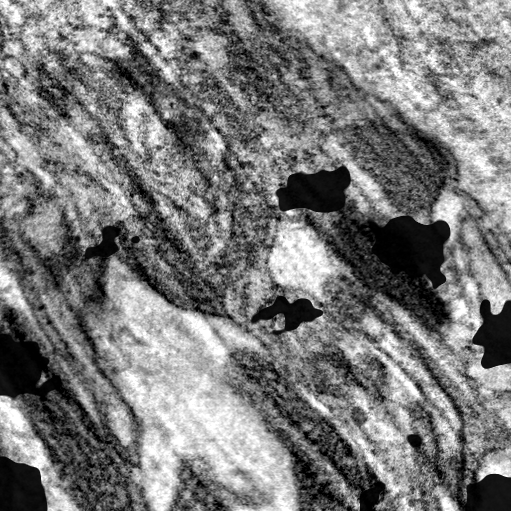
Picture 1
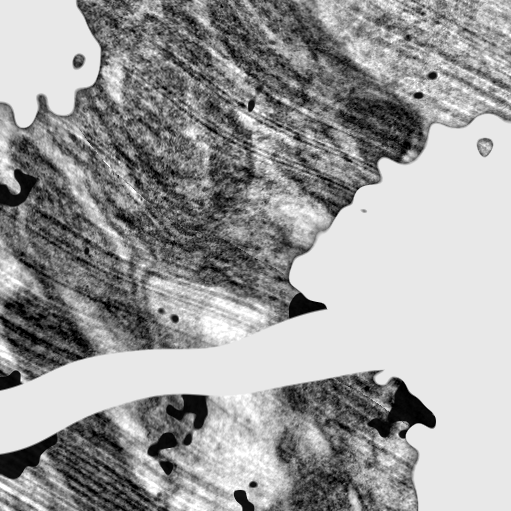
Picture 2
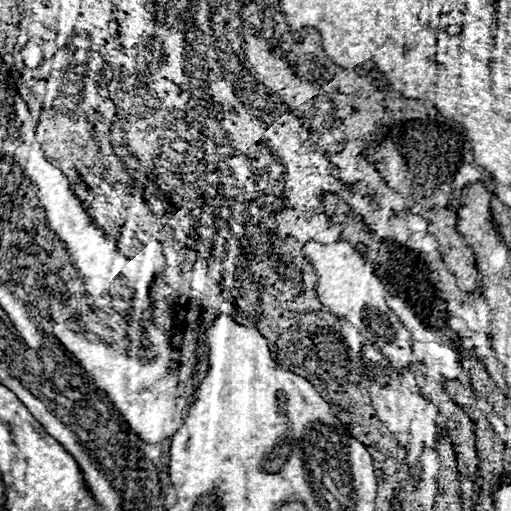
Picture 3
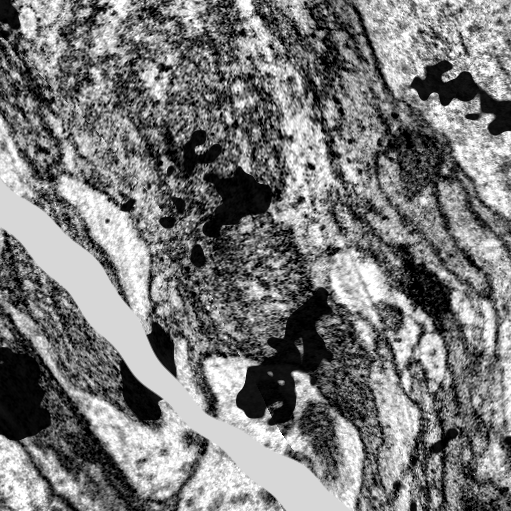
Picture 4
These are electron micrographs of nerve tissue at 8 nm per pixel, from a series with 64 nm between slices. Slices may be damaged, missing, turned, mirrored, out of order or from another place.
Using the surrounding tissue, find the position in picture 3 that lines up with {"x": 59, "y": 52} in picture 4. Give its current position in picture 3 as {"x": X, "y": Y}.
{"x": 61, "y": 87}

